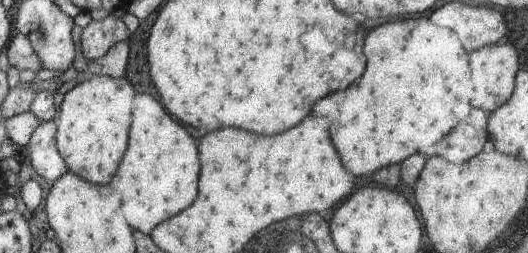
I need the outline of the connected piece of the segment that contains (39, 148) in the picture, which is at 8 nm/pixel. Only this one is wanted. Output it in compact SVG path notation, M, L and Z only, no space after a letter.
M59 116L49 122L41 122L33 131L28 147L29 162L39 176L49 182L61 179L68 172L67 165L56 147L56 130Z

